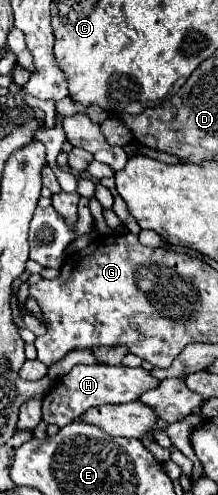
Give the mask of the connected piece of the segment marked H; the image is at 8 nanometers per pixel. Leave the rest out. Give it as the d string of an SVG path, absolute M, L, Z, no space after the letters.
M76 364L62 380L44 396L42 400L42 418L46 424L58 424L60 428L68 422L76 420L92 406L100 404L122 404L134 402L142 392L152 390L160 384L146 368L130 368L130 366L110 366L110 364Z

